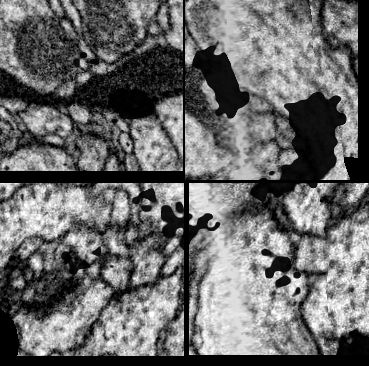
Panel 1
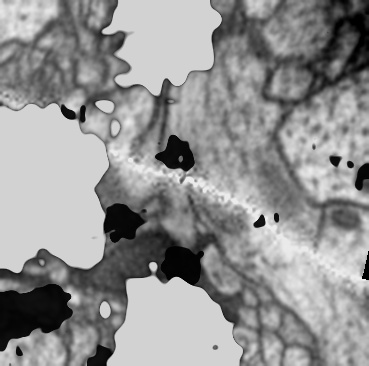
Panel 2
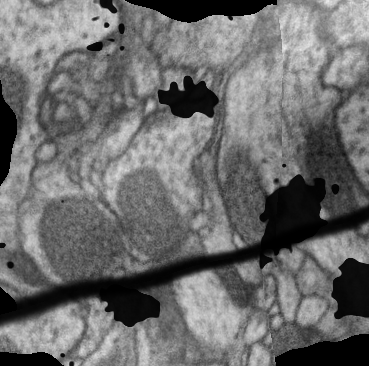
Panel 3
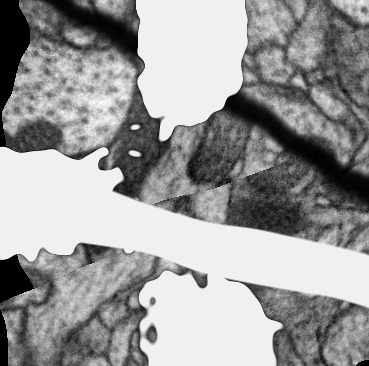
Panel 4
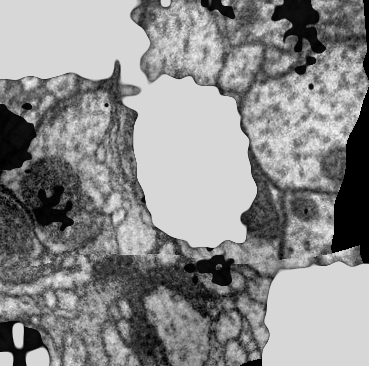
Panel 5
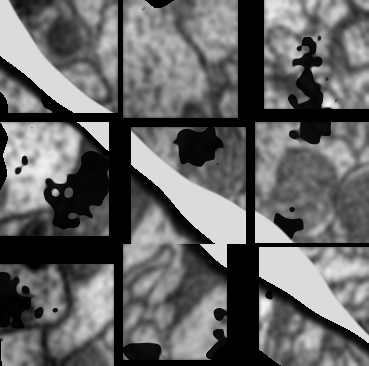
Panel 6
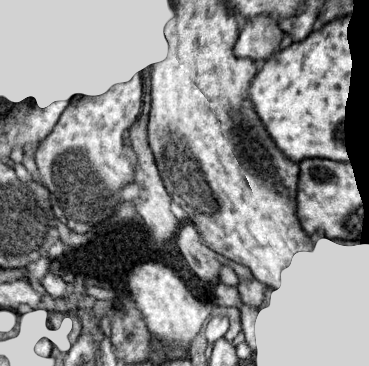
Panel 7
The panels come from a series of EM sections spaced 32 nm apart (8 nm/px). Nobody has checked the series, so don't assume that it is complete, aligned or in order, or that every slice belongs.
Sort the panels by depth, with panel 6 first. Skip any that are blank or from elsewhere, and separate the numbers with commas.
6, 5, 4, 3, 7, 2, 1

